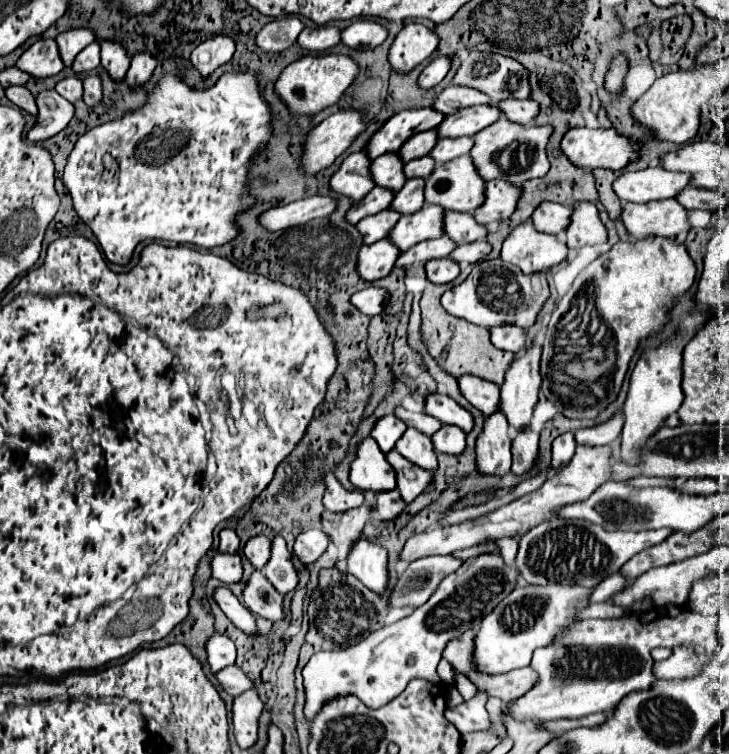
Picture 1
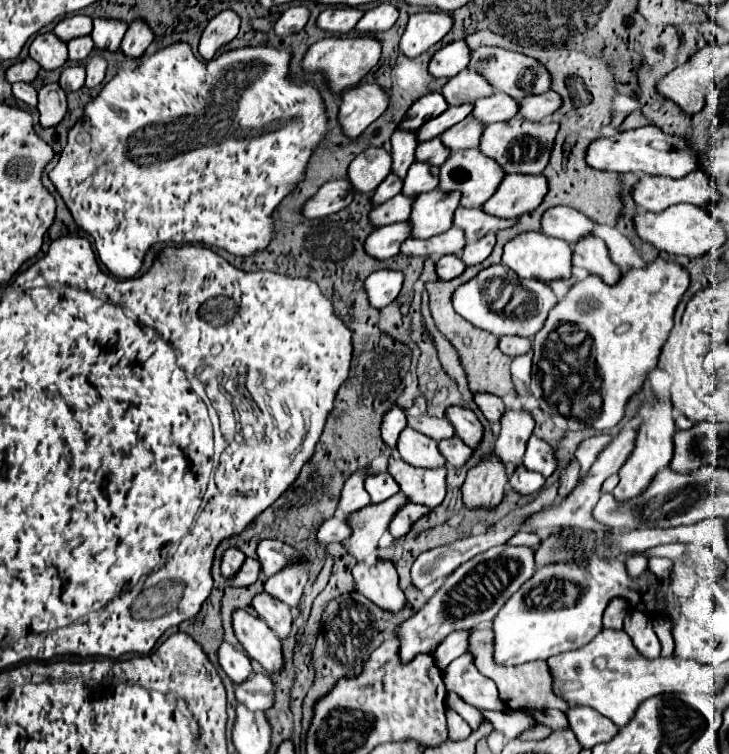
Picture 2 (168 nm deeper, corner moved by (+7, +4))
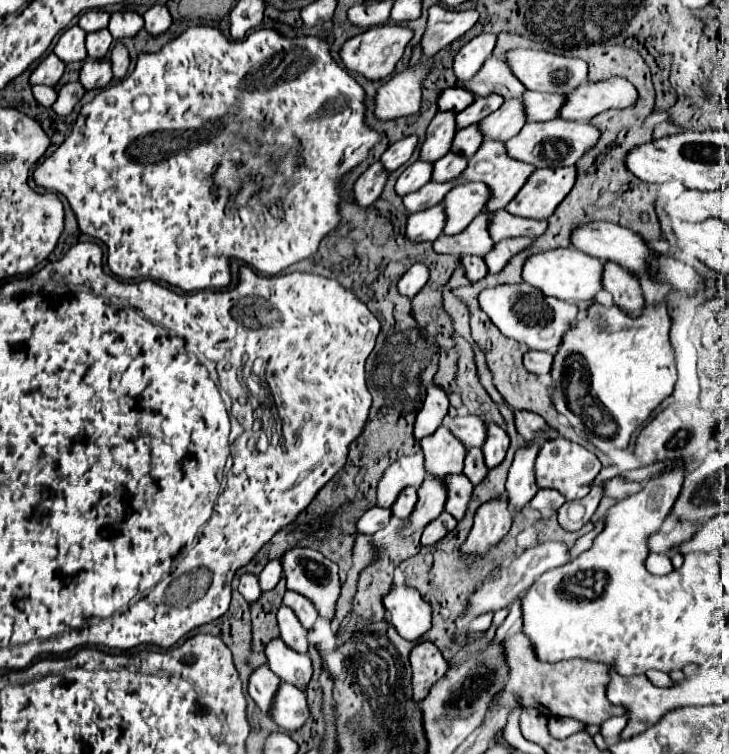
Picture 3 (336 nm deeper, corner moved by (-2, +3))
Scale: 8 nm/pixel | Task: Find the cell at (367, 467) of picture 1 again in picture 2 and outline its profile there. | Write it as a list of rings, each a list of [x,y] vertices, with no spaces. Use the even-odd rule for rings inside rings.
[[[382,472],[382,474],[376,474],[376,476],[368,476],[366,478],[366,490],[372,496],[372,504],[380,504],[380,502],[384,502],[384,500],[388,500],[394,494],[400,492],[396,480],[388,472]]]

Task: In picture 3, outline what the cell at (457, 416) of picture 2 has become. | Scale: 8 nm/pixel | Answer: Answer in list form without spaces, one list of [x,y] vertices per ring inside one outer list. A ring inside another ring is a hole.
[[[487,423],[487,431],[485,431],[485,443],[483,443],[483,455],[485,455],[485,463],[487,467],[495,467],[503,461],[505,451],[509,447],[509,437],[507,433],[495,425],[495,423]]]

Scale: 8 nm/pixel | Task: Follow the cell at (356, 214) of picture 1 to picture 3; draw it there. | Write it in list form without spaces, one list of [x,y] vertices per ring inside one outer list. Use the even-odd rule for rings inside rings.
[[[415,161],[413,165],[409,165],[397,179],[395,183],[395,191],[399,197],[405,197],[407,193],[413,193],[417,189],[421,189],[425,183],[429,183],[431,179],[431,167],[433,163],[425,163],[425,161]]]

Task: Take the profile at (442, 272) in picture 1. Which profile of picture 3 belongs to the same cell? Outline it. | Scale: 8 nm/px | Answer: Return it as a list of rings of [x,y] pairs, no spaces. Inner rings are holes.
[[[461,257],[461,265],[463,265],[463,269],[465,269],[465,277],[471,281],[471,283],[475,283],[475,281],[479,281],[479,279],[483,279],[485,275],[487,275],[487,269],[485,269],[485,263],[483,263],[483,259],[481,257]]]

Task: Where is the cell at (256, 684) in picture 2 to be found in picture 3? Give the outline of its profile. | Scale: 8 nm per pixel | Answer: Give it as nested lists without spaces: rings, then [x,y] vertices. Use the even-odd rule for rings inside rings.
[[[279,683],[273,705],[269,709],[269,717],[285,731],[299,729],[309,717],[305,693],[289,683]]]

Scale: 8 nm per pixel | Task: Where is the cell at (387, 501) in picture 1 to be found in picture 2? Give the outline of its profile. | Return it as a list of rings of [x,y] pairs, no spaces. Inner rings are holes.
[[[408,502],[404,504],[398,514],[394,516],[394,520],[390,522],[390,534],[394,538],[402,538],[410,532],[410,528],[414,526],[414,522],[418,522],[422,516],[428,516],[430,514],[430,508],[424,508],[420,504],[414,504],[414,502]]]

